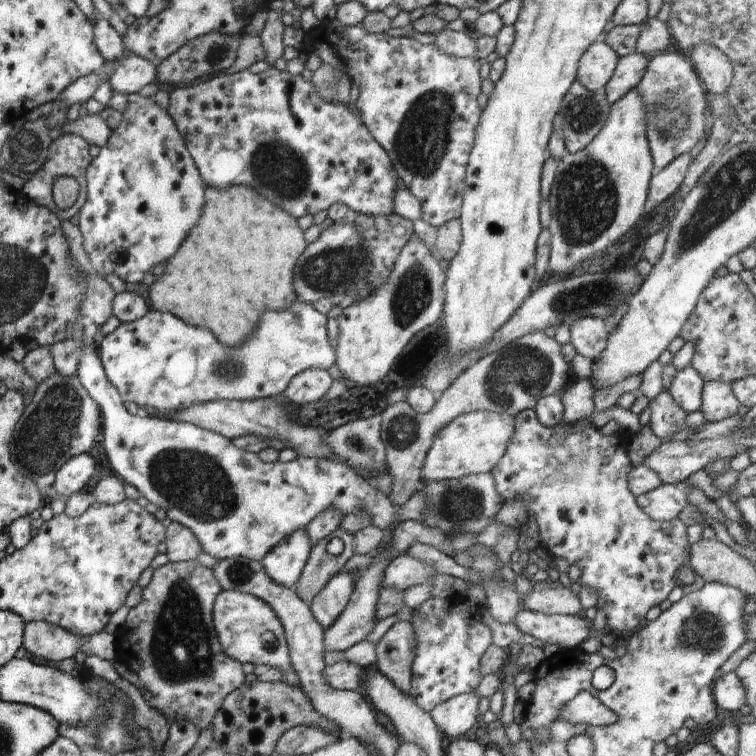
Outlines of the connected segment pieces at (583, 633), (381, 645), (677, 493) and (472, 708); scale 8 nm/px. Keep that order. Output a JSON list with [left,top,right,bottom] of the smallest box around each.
[[511,608,593,649],[375,620,415,694],[636,483,689,521],[431,691,479,739]]

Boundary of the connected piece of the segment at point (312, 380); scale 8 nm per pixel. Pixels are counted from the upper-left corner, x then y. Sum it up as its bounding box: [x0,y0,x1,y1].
[283,369,332,407]

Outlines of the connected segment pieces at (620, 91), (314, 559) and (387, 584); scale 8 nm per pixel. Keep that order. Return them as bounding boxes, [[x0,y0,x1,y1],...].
[[602,50,651,104],[294,527,355,602],[382,555,438,591]]

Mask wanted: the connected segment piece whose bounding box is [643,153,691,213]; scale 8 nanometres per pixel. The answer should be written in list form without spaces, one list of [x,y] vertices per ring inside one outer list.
[[[690,153],[677,156],[666,168],[651,176],[644,213],[652,213],[662,203],[676,194],[690,166]]]

